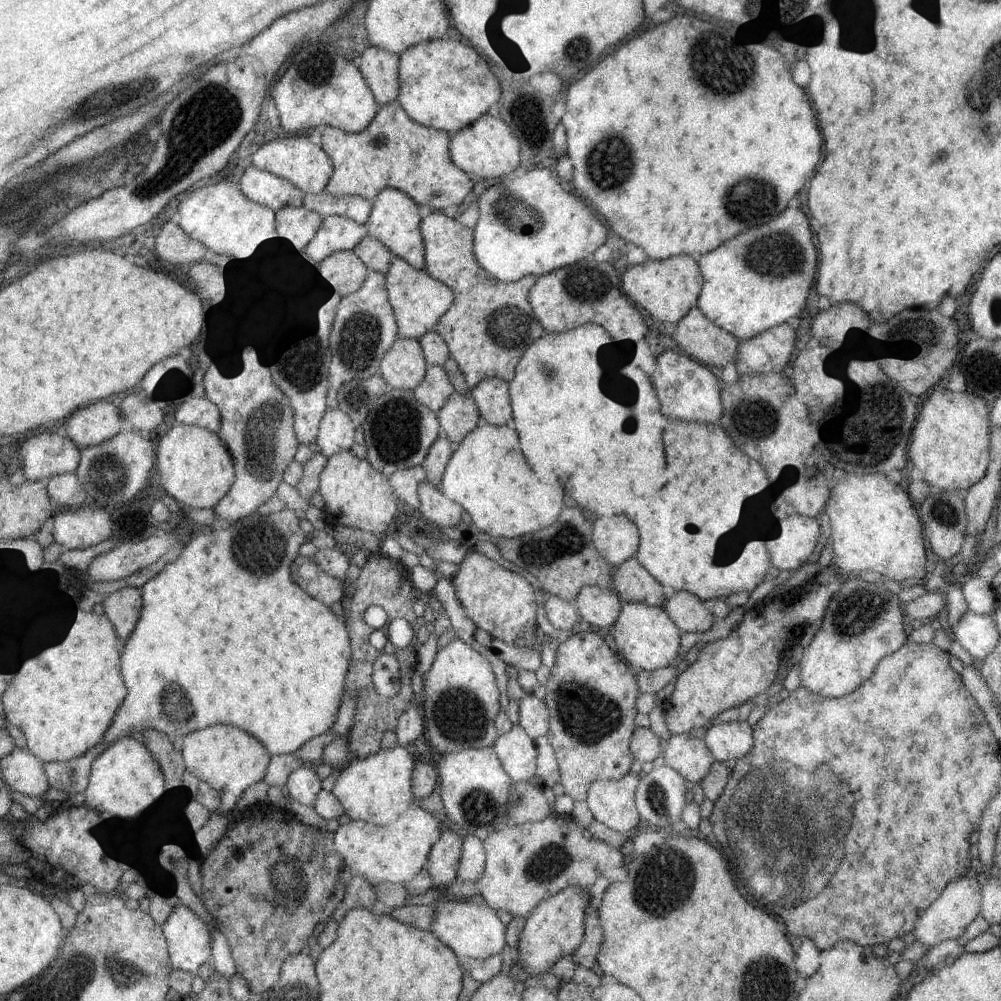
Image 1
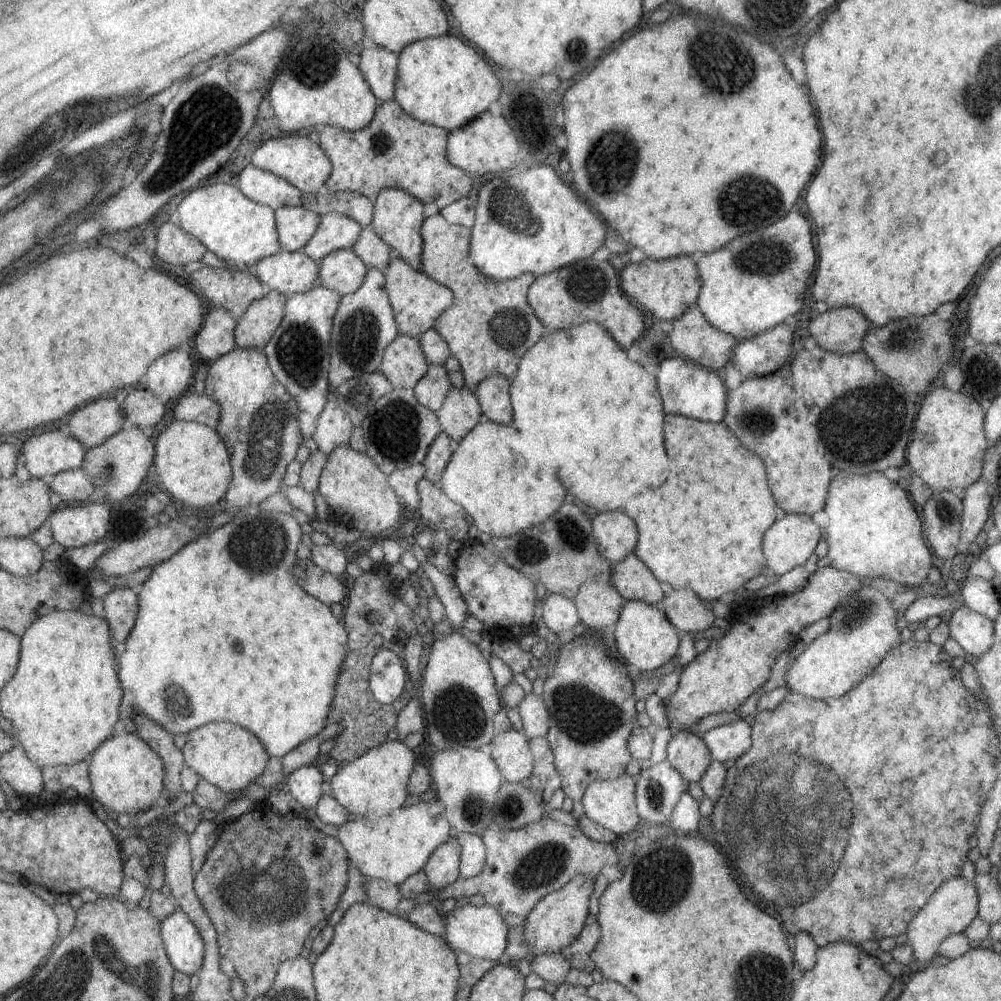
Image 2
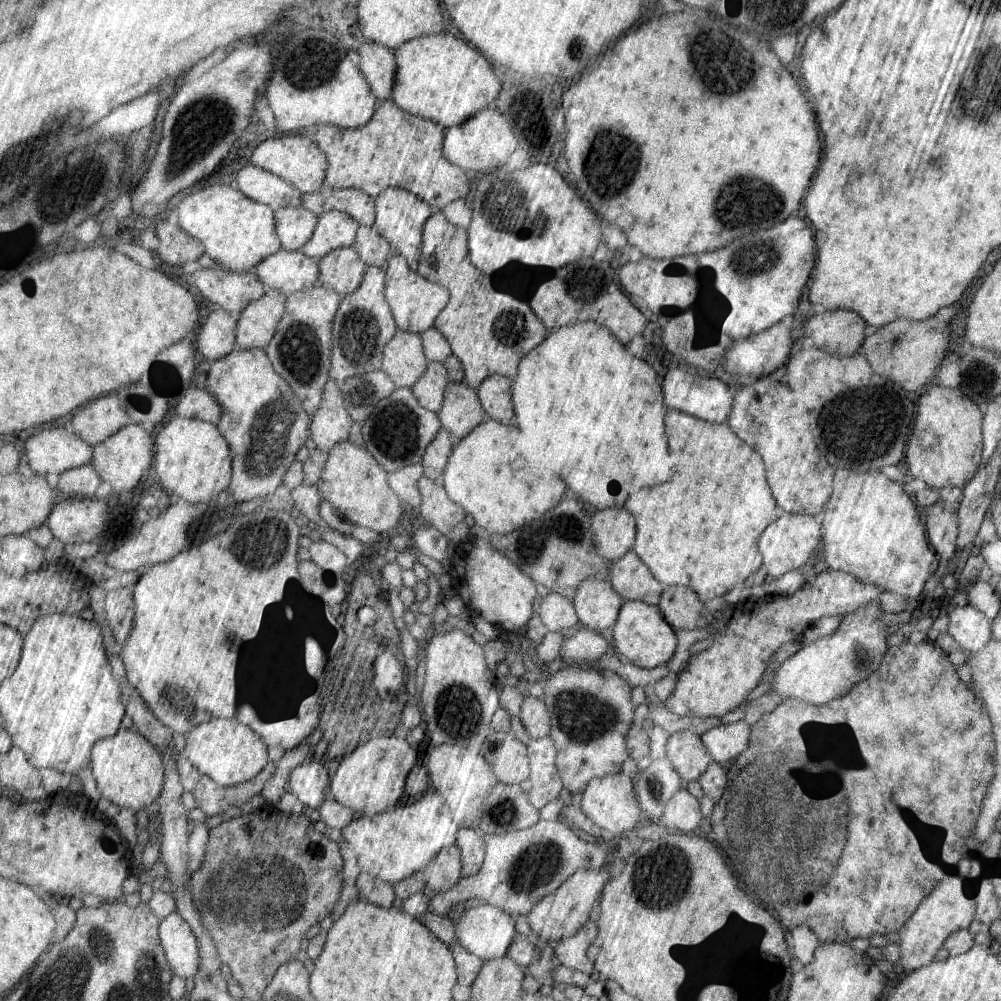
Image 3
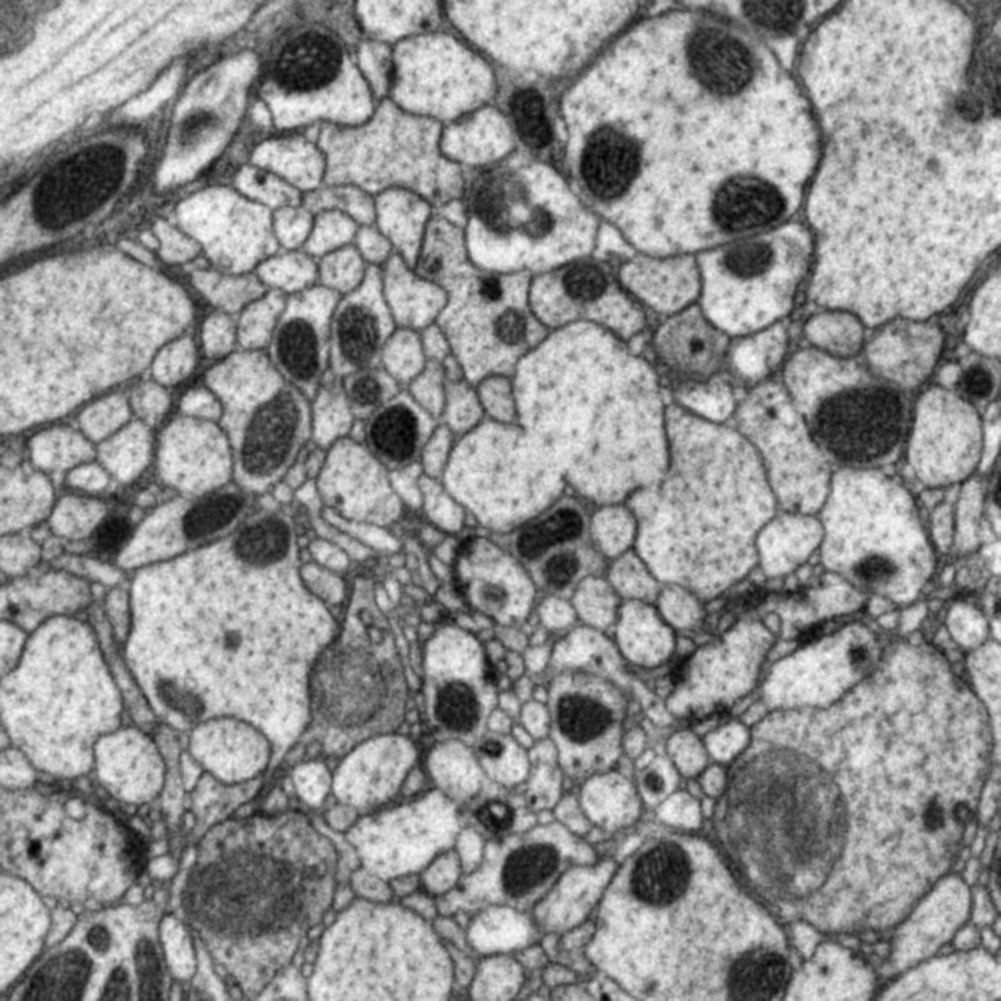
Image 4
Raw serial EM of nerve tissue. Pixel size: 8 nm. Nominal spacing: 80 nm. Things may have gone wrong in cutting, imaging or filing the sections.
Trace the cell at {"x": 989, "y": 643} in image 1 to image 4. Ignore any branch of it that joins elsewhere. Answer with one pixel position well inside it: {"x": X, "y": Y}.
{"x": 968, "y": 626}

